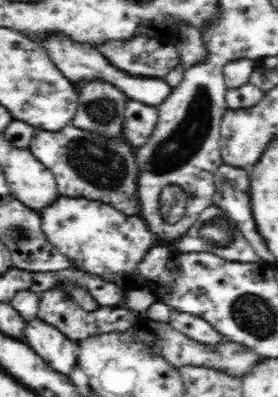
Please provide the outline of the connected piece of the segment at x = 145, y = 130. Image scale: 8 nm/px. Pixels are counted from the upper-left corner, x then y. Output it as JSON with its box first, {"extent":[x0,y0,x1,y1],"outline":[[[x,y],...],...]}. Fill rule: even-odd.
{"extent":[123,100,158,148],"outline":[[[127,100],[124,107],[123,134],[133,146],[140,148],[153,133],[158,120],[158,106]]]}

